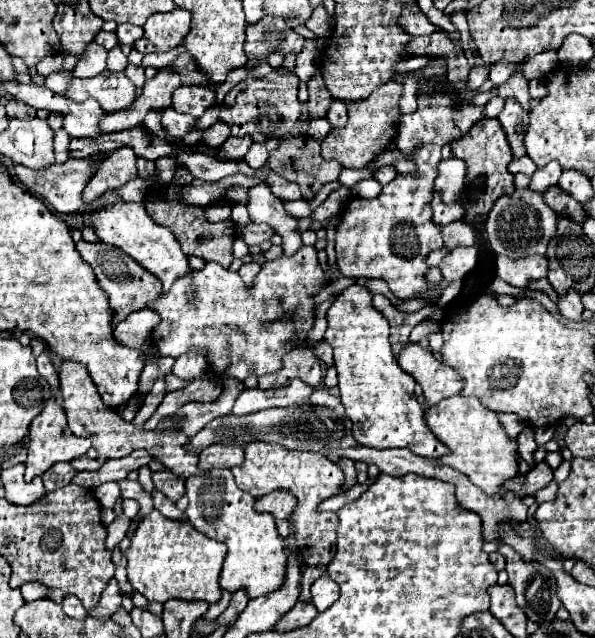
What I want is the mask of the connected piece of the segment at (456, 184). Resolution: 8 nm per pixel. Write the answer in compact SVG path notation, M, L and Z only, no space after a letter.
M456 158L442 160L438 164L438 176L434 180L434 190L446 204L456 204L466 184L466 164Z

